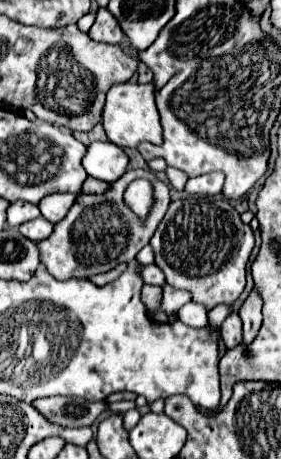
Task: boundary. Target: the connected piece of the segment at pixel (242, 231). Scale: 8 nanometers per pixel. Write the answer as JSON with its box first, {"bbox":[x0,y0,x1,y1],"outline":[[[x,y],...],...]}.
{"bbox":[151,195,255,311],"outline":[[[191,195],[187,199],[173,201],[151,239],[151,247],[155,251],[155,265],[165,271],[167,283],[177,289],[189,291],[193,295],[193,301],[205,305],[207,311],[221,303],[233,305],[233,301],[243,293],[245,267],[253,245],[255,239],[251,227],[241,223],[239,213],[223,195]]]}

